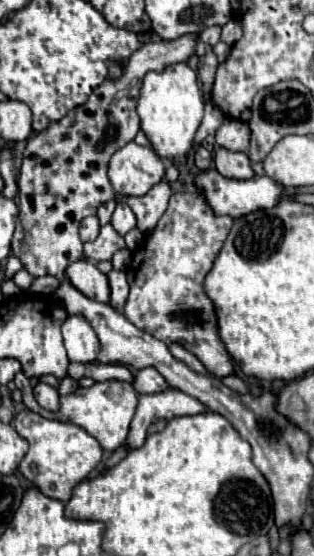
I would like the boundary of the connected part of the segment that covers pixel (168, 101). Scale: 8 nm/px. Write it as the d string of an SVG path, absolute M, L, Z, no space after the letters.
M188 63L170 65L162 73L146 73L138 97L138 115L140 129L148 137L154 153L158 153L158 157L162 159L186 163L188 153L192 151L194 133L204 117L202 91L196 73L188 67Z

